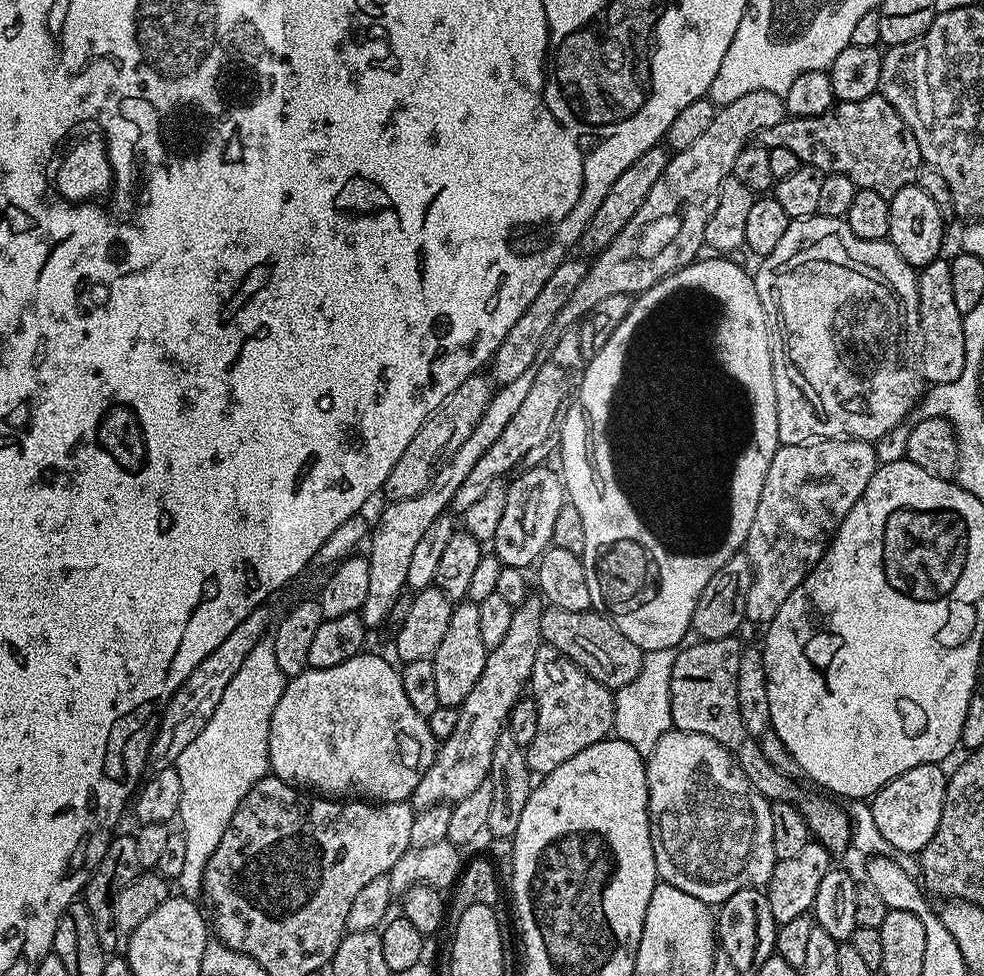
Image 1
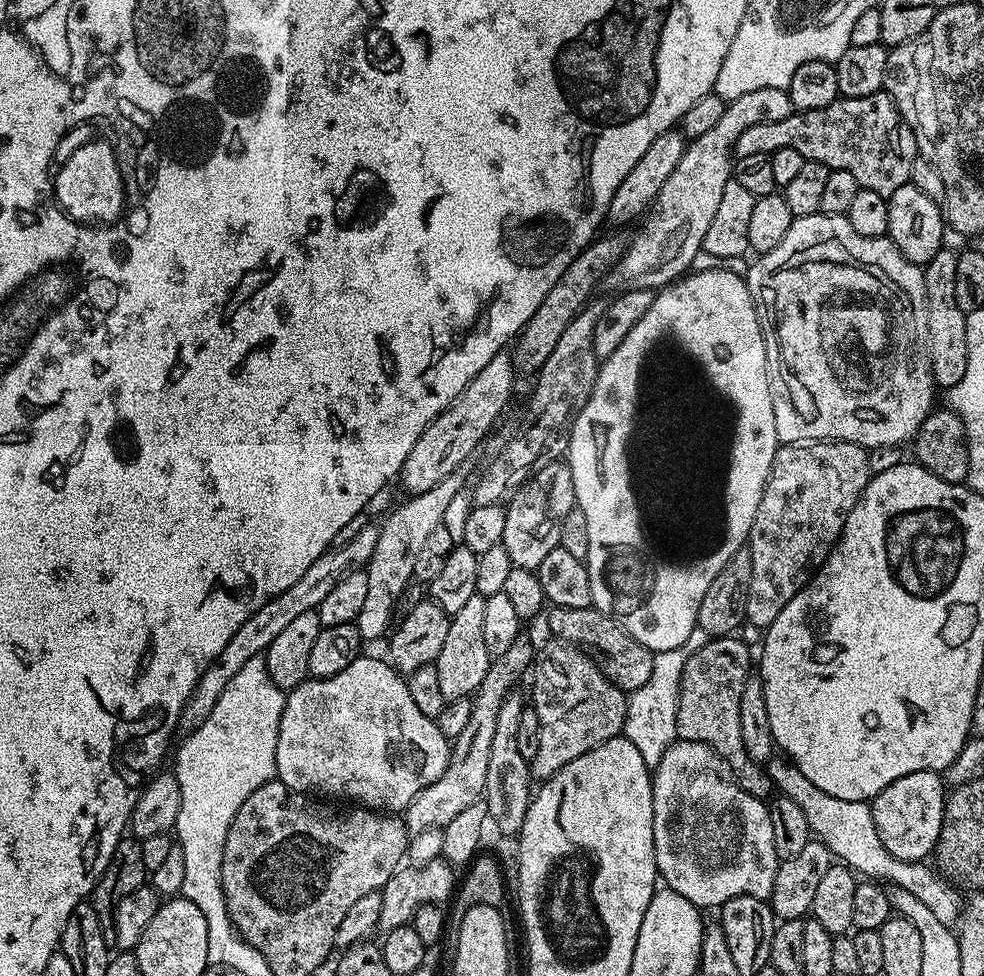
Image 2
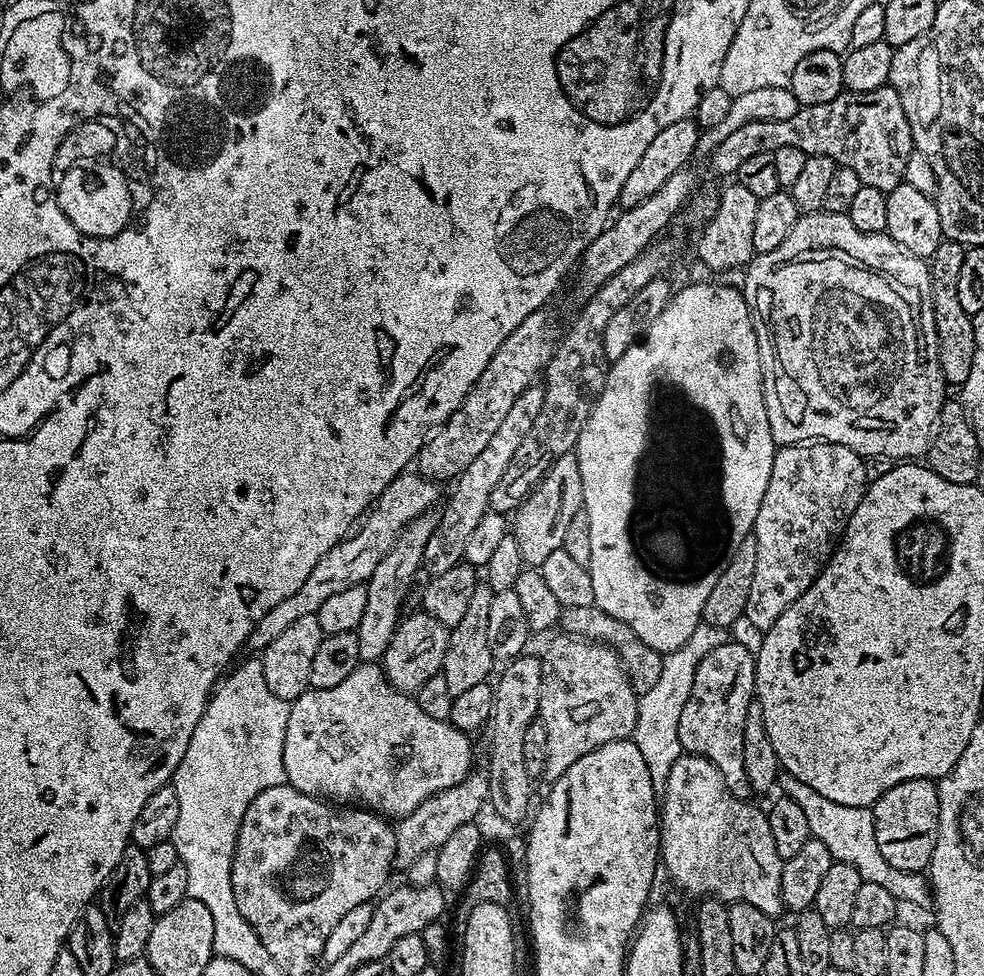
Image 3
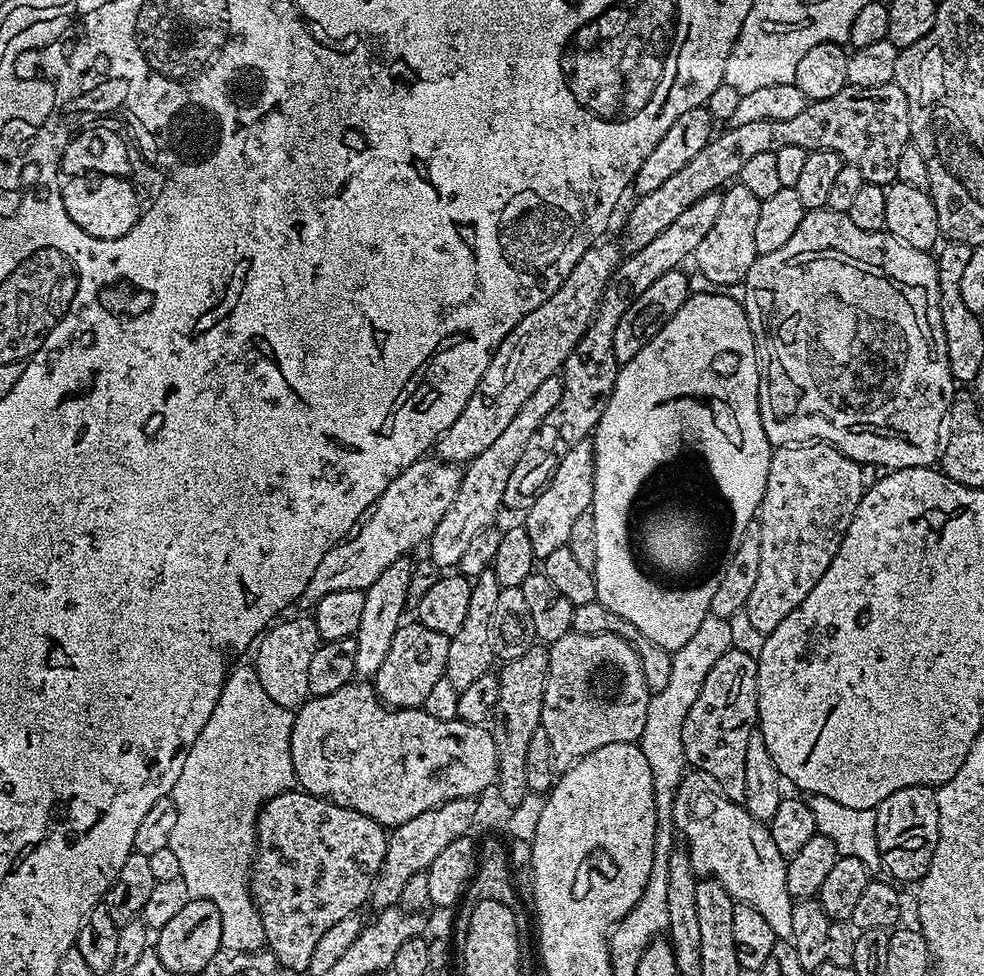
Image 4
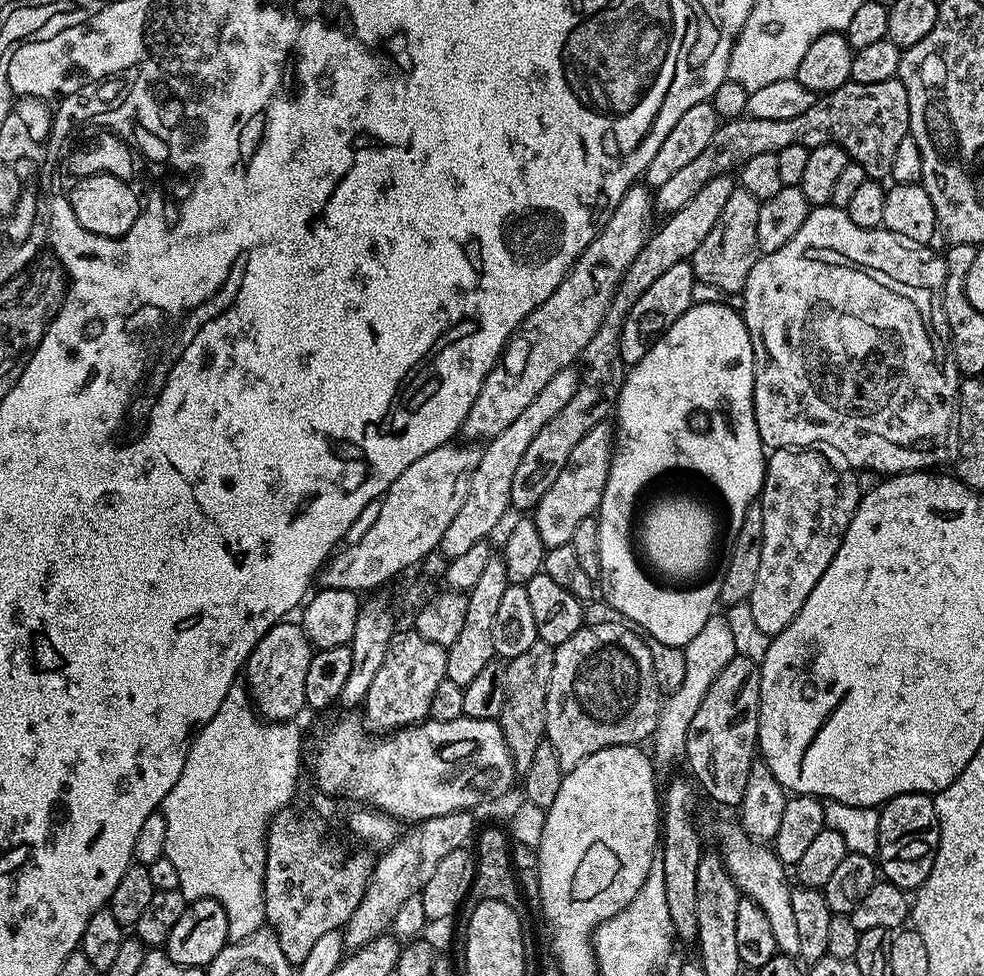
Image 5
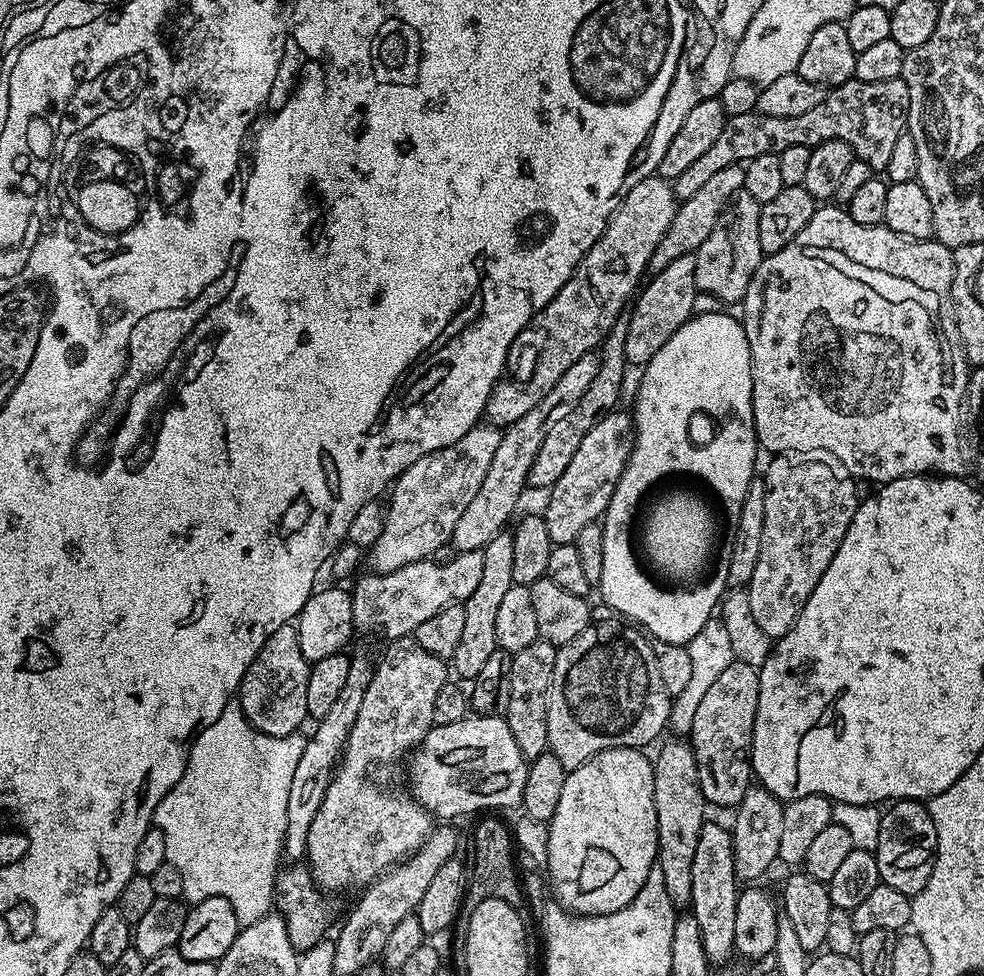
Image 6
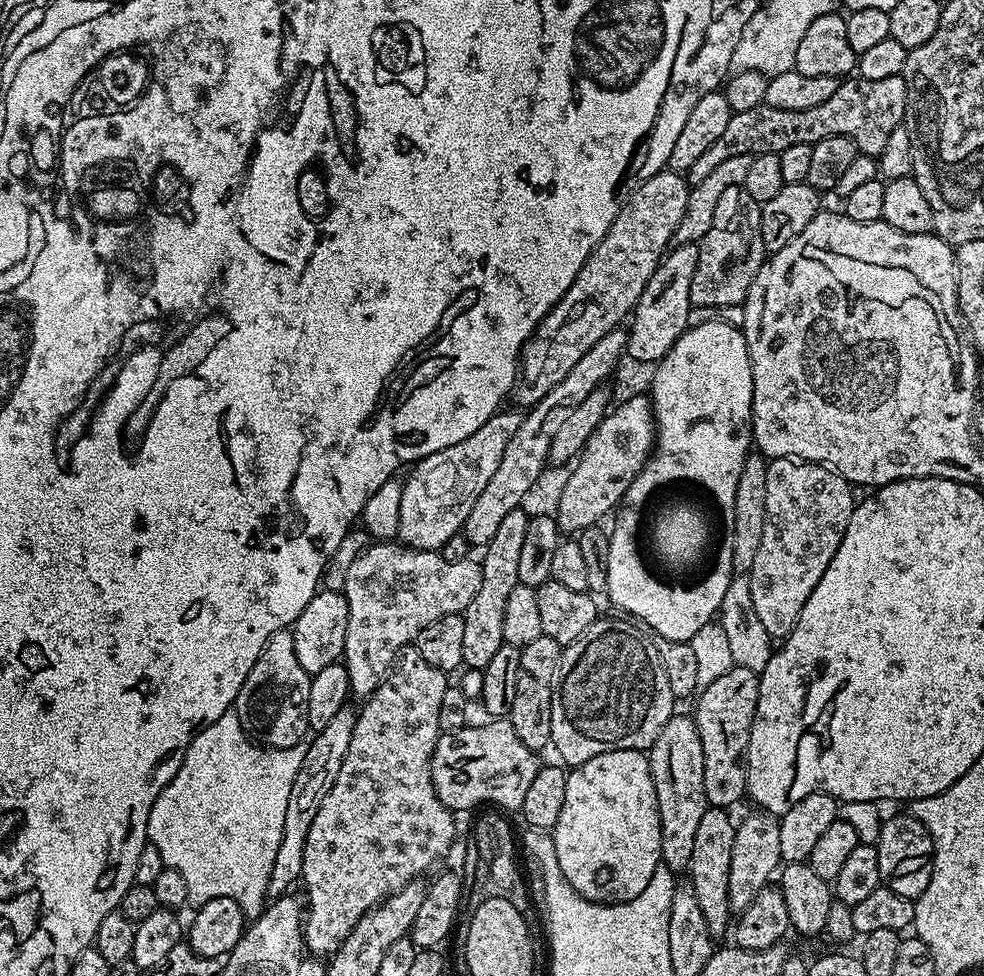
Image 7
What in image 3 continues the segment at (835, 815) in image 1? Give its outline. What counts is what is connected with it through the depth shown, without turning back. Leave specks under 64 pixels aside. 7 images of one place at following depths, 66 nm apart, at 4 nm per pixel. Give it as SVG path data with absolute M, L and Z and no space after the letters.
M727 642L706 654L694 670L694 682L678 723L678 742L683 751L706 758L722 774L730 794L751 801L754 793L742 762L742 734L746 714L756 694L756 658L746 647Z

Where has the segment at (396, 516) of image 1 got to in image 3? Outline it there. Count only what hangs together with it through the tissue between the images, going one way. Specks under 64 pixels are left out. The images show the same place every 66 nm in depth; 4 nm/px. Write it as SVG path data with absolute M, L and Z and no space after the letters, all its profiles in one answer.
M432 514L414 518L402 530L386 558L378 562L374 574L370 574L366 590L366 611L362 614L362 622L358 629L361 661L379 661L386 646L390 646L390 638L402 619L402 602L406 598L406 590L410 590L410 586L418 578L424 562L426 542L430 542L430 534L434 534L436 522L437 517Z

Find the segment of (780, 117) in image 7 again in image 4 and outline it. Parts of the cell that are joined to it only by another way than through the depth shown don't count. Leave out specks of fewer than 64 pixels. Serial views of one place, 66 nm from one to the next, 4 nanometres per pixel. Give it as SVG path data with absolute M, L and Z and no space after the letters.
M896 83L883 84L882 86L845 86L834 94L834 98L825 100L813 100L805 103L802 114L797 114L795 118L786 118L786 122L777 120L759 120L758 122L745 122L743 126L725 127L725 132L717 131L702 150L698 150L698 155L690 158L682 170L675 174L670 174L658 190L650 190L650 194L640 196L637 204L633 206L632 213L628 216L628 221L624 224L624 244L622 248L625 253L637 252L642 250L674 218L679 218L688 207L694 206L698 198L706 198L706 194L723 189L733 183L739 177L743 164L757 154L770 154L782 150L782 146L802 146L808 153L818 150L830 150L838 154L845 164L858 166L862 170L862 178L866 184L891 185L896 180L898 174L898 158L902 158L902 150L910 147L912 131L910 130L910 118L908 117L908 103L906 94Z

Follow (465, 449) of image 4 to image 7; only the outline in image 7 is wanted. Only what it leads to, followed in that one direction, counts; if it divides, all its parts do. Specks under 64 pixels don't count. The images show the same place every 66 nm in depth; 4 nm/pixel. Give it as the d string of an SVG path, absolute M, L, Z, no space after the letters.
M661 170L642 183L621 204L610 230L578 270L578 278L566 294L540 319L540 324L522 349L522 375L517 379L514 400L527 410L538 403L574 366L578 358L614 327L623 325L636 307L654 270L669 251L674 230L685 216L690 194L687 179L678 172Z

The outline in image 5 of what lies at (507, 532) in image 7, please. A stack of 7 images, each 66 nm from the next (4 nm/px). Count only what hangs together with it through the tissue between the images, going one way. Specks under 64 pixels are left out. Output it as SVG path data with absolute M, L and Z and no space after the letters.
M493 554L486 562L486 567L482 569L478 582L474 582L474 586L467 589L466 619L462 630L458 633L458 642L454 642L446 650L448 653L446 679L450 682L458 682L458 686L466 687L470 682L474 682L474 677L496 656L494 642L490 638L490 629L494 626L498 601L502 598L502 594L506 594L508 585L503 555Z

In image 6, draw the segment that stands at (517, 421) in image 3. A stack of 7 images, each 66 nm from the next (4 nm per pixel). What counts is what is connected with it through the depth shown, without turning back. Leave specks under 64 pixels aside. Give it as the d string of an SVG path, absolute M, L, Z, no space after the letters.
M595 351L582 354L558 382L554 382L554 390L538 402L518 422L507 425L503 429L498 450L494 453L494 458L490 458L490 468L486 470L486 478L482 478L482 486L478 486L478 494L474 494L470 506L466 506L466 511L462 513L462 518L454 525L454 534L451 543L457 552L483 552L485 546L492 541L498 533L505 531L513 519L512 511L516 508L516 503L520 500L520 495L526 492L528 471L534 462L534 454L538 454L538 446L542 446L542 438L561 418L570 414L570 410L582 394L586 394L587 387L594 380L594 374L598 374L600 356Z

